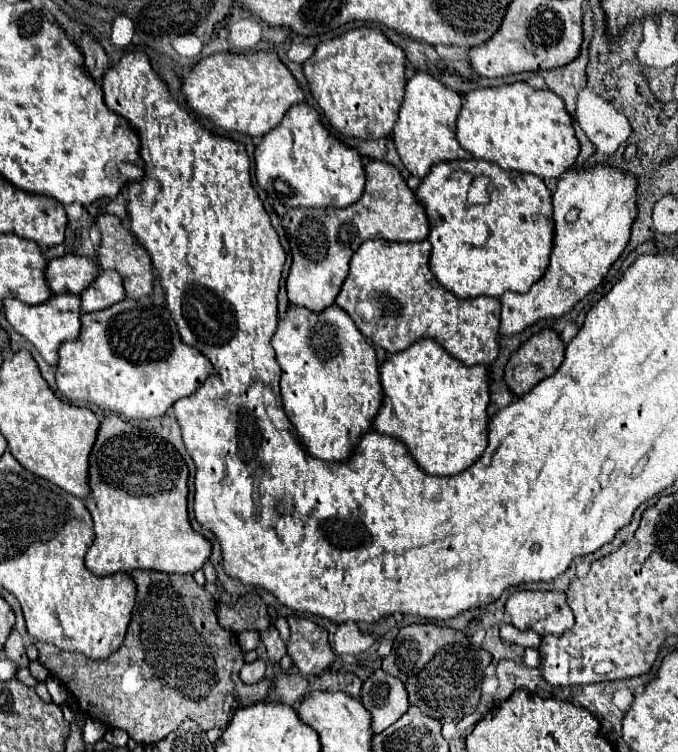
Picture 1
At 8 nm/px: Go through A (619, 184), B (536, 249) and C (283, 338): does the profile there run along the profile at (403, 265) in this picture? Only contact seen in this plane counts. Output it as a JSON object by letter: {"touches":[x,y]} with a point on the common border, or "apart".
{"A":{"touches":[499,318]},"B":{"touches":[445,287]},"C":{"touches":[354,323]}}

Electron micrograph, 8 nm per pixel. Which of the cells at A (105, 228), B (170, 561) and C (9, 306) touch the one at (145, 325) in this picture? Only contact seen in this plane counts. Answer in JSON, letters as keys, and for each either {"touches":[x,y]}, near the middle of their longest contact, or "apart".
{"A":{"touches":[137,298]},"B":{"touches":[120,416]},"C":{"touches":[69,340]}}

